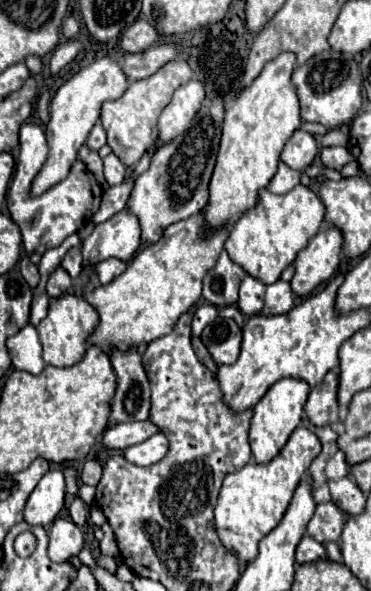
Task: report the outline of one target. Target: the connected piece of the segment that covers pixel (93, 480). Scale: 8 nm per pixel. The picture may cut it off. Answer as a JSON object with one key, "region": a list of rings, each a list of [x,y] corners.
{"region":[[[88,459],[84,463],[82,473],[80,473],[80,483],[84,483],[84,485],[96,485],[100,481],[100,475],[102,475],[102,465],[96,459]]]}

